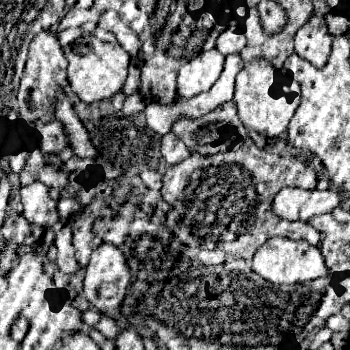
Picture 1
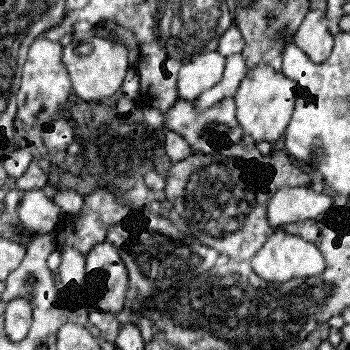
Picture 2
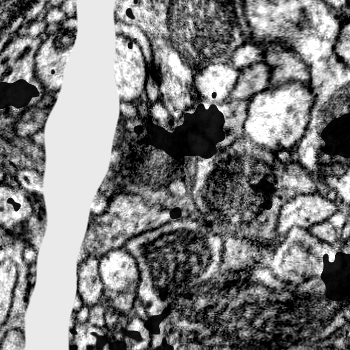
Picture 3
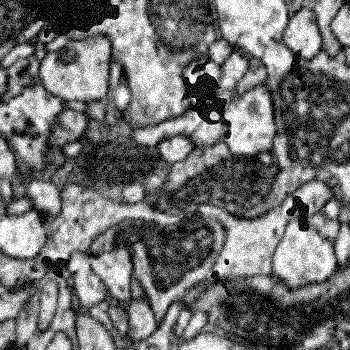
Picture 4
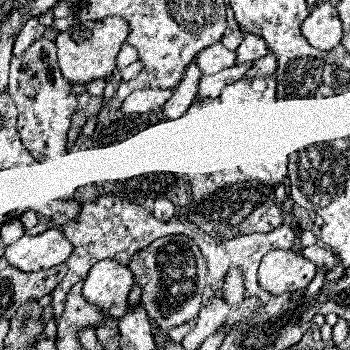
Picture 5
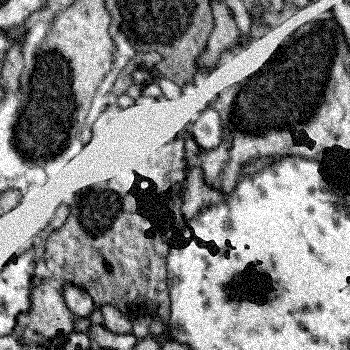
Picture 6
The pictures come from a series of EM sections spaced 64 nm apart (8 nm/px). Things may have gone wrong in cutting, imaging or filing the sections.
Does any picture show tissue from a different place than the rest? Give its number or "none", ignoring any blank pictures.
6

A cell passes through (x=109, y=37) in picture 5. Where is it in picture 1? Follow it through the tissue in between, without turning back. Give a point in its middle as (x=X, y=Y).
(x=97, y=70)

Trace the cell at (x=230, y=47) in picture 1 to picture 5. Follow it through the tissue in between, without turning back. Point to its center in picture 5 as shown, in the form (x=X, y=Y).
(x=231, y=41)

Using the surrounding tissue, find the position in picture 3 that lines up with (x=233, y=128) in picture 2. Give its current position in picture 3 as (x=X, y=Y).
(x=245, y=131)

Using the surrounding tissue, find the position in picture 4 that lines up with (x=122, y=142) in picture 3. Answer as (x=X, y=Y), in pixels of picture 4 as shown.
(x=74, y=136)

